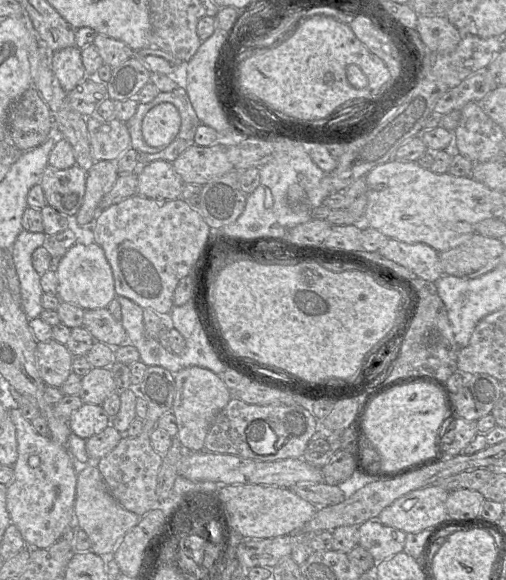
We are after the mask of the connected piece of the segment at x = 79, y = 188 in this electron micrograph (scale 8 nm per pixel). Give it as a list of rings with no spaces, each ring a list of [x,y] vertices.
[[[77,164],[64,170],[48,165],[40,183],[47,205],[74,218],[83,203],[86,175],[87,172]]]

